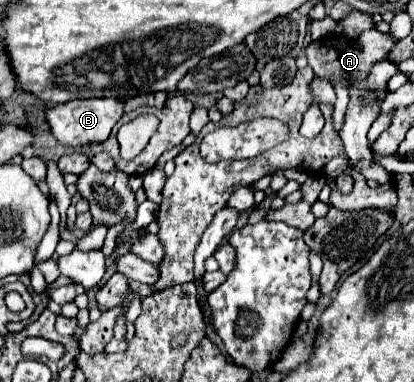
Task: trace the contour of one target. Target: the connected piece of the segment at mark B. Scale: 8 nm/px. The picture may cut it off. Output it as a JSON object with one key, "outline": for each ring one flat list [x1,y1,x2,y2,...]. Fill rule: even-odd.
{"outline":[[89,98,89,100,71,100,65,104,55,104,47,110,47,122,51,126,53,136,69,146,83,146,93,142,103,142,109,138,113,126,123,116,125,98]]}

